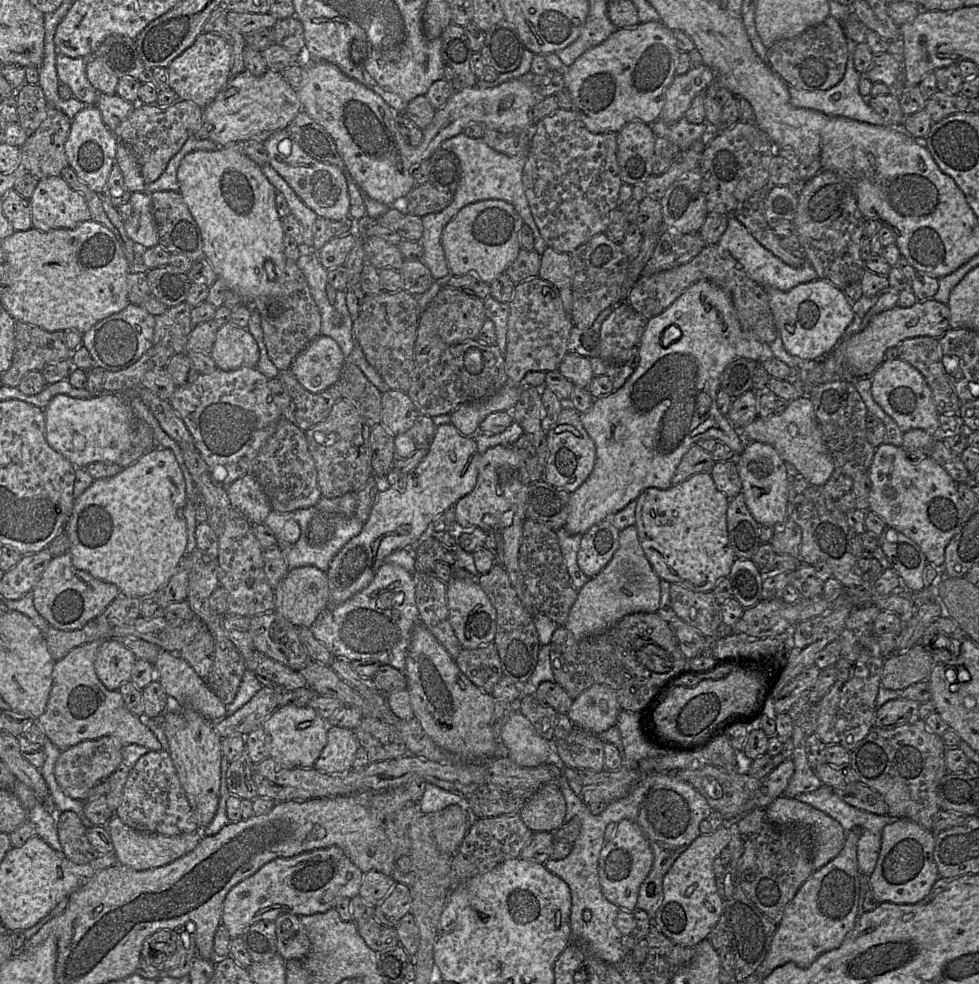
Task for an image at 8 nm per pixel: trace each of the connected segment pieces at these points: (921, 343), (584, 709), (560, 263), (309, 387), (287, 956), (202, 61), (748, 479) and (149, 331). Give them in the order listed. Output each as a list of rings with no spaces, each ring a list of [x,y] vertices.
[[[908,338],[897,346],[897,350],[898,358],[909,363],[925,378],[938,413],[958,414],[962,401],[943,366],[939,338]]]
[[[594,684],[573,699],[567,715],[574,726],[600,735],[616,726],[621,710],[613,689],[605,684]]]
[[[546,247],[541,255],[537,276],[552,283],[558,289],[563,307],[570,314],[572,310],[572,269],[569,254]]]
[[[321,334],[294,359],[289,370],[307,391],[319,393],[339,381],[345,360],[337,342]]]
[[[281,914],[275,919],[277,953],[285,960],[302,959],[311,951],[311,943],[298,916]]]
[[[202,32],[192,45],[167,67],[168,86],[177,93],[179,100],[190,101],[205,108],[231,78],[231,57],[230,44],[223,37],[211,32]]]
[[[746,441],[736,464],[746,506],[756,522],[773,527],[783,524],[789,516],[788,474],[777,450],[767,443]]]
[[[128,304],[119,313],[95,324],[82,335],[82,344],[88,350],[94,365],[107,371],[120,371],[135,363],[153,346],[155,316],[144,308]]]

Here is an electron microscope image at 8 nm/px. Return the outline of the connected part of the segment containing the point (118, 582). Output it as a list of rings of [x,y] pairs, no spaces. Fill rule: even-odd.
[[[157,447],[148,451],[136,462],[123,468],[115,476],[94,480],[91,486],[75,499],[73,511],[64,527],[64,531],[70,541],[68,552],[71,554],[73,566],[78,570],[88,572],[98,580],[116,585],[120,590],[120,595],[143,599],[149,595],[156,594],[160,588],[169,582],[170,578],[176,572],[181,558],[185,555],[187,545],[187,525],[184,509],[186,501],[187,493],[183,473],[173,451],[163,447]]]

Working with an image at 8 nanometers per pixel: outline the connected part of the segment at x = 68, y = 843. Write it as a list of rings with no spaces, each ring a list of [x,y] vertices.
[[[56,812],[56,828],[62,853],[70,861],[88,864],[100,855],[90,844],[86,827],[75,812]]]

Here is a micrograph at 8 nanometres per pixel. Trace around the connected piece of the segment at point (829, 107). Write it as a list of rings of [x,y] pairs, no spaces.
[[[847,39],[848,57],[846,70],[841,81],[834,87],[826,91],[804,91],[798,90],[794,87],[788,87],[791,103],[797,108],[811,109],[822,112],[829,116],[846,117],[855,121],[868,123],[877,126],[888,126],[889,124],[878,115],[868,105],[866,98],[863,98],[859,93],[859,81],[861,75],[855,70],[854,67],[854,52],[857,43],[851,39]]]

